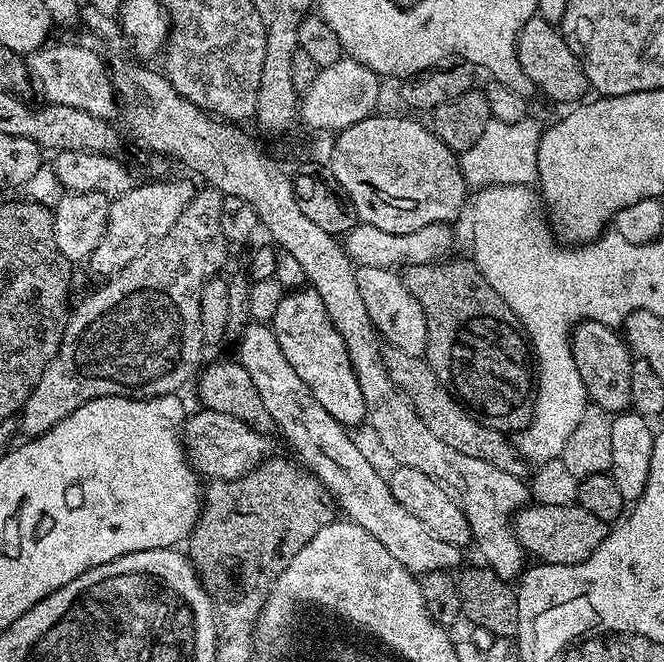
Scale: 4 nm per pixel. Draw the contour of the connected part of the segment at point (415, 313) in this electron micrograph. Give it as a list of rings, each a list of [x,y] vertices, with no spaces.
[[[382,266],[357,267],[358,291],[362,294],[362,302],[366,302],[366,310],[370,314],[370,322],[377,333],[389,345],[405,351],[410,356],[423,357],[428,345],[426,334],[426,314],[422,314],[422,306],[414,294],[404,284],[404,277],[399,271]]]

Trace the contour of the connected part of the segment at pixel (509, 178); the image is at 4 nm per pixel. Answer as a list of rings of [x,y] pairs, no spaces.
[[[532,118],[518,122],[498,122],[491,120],[482,130],[478,142],[470,150],[459,153],[460,169],[464,183],[469,189],[479,190],[495,184],[531,185],[539,177],[538,146],[540,145],[541,125],[536,125]]]

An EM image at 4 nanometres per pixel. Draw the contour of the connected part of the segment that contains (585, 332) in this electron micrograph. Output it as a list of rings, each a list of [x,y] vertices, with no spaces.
[[[584,320],[572,329],[572,353],[588,391],[589,401],[603,412],[617,414],[632,408],[630,378],[633,355],[623,335],[613,325],[597,320]]]

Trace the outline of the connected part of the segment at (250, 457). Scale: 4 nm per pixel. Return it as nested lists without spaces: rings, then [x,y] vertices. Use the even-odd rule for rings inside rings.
[[[209,408],[199,411],[194,413],[193,416],[191,413],[185,419],[182,425],[182,443],[192,467],[201,477],[211,478],[212,480],[237,480],[239,476],[245,476],[246,473],[259,468],[265,460],[273,455],[271,435],[256,431],[249,424],[244,424],[230,414],[222,414]]]

